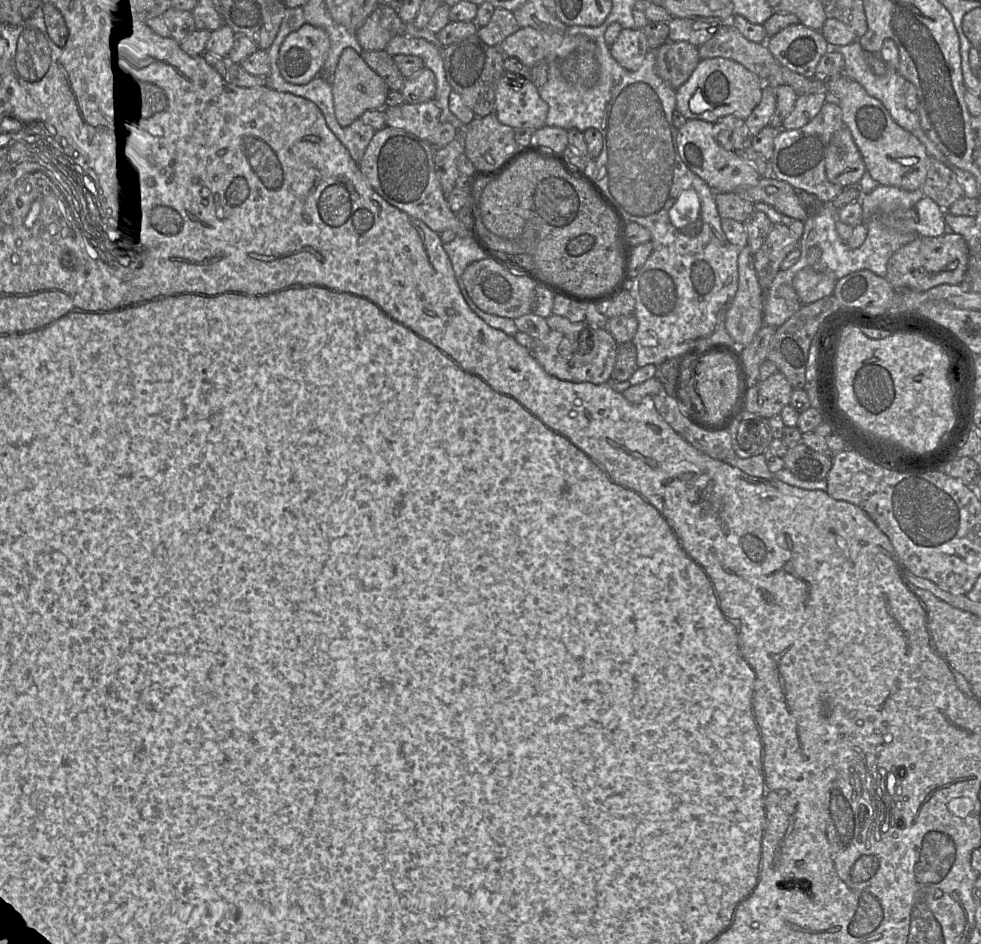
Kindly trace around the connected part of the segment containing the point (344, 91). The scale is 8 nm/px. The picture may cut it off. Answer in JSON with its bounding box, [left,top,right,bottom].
[331,47,390,127]

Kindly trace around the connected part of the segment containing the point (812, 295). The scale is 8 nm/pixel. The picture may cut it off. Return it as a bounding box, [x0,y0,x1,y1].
[793,267,836,305]

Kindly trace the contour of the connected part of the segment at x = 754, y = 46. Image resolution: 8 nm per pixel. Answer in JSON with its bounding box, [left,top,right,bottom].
[698,21,780,85]

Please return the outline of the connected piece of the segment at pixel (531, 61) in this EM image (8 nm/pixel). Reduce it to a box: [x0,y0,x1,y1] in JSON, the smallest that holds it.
[497,27,547,68]

